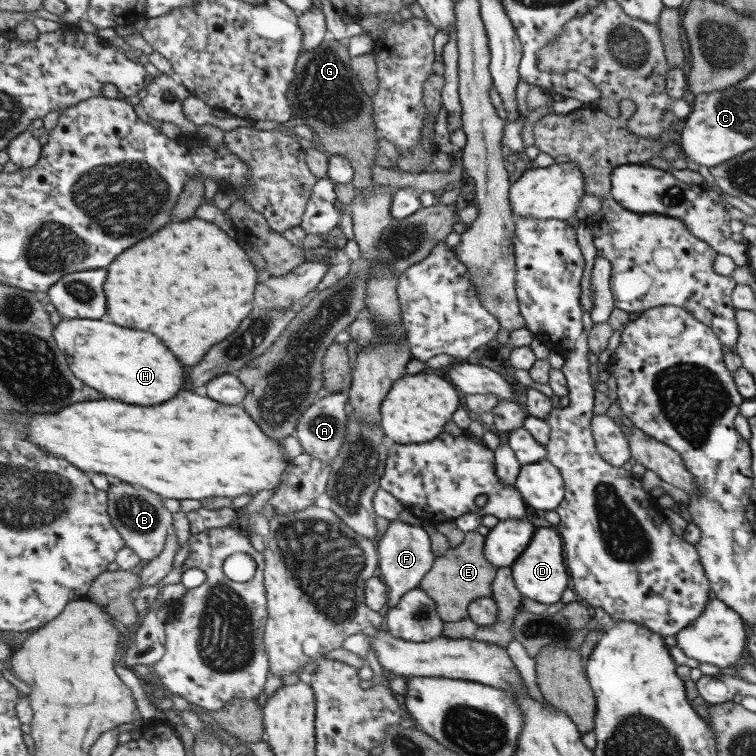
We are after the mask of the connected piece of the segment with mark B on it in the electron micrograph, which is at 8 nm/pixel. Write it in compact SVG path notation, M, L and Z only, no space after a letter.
M118 480L110 481L107 492L110 494L109 516L126 540L126 546L132 548L145 562L158 558L166 547L169 532L174 530L174 514L163 506L164 498L144 487Z

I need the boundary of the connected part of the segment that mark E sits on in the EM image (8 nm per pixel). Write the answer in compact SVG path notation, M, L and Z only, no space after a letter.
M478 531L465 534L460 545L451 547L445 556L438 557L433 568L423 578L419 588L431 595L438 604L438 611L445 622L469 620L469 602L481 597L493 597L493 584L497 578L498 567L491 564L484 553L486 536Z

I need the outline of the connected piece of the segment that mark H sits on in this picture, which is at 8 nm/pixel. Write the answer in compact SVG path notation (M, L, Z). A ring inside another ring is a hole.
M62 318L54 328L54 337L59 348L65 353L71 370L87 386L99 390L109 398L123 400L127 404L141 404L141 406L155 406L161 402L171 400L177 392L185 388L185 372L177 356L151 332L131 330L117 326L105 320L85 320L85 318Z

